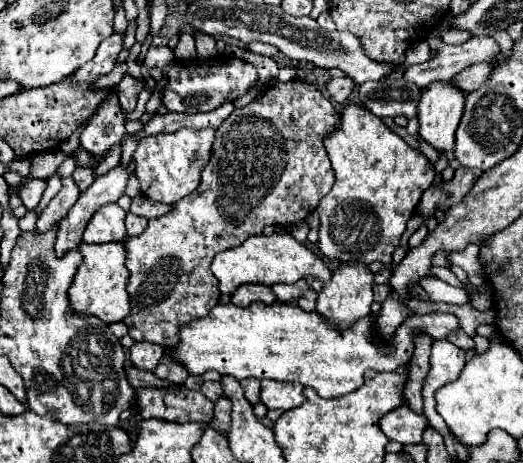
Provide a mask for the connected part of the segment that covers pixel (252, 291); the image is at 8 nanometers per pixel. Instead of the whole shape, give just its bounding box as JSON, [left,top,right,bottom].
[232,284,278,308]

